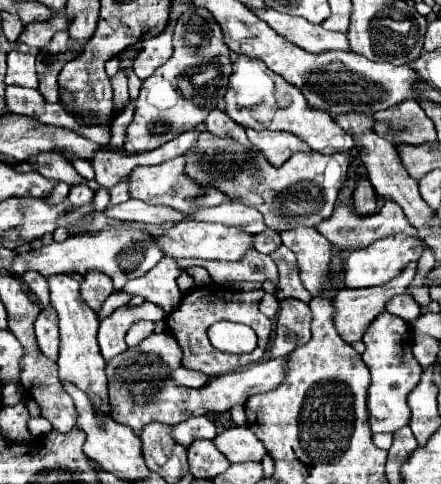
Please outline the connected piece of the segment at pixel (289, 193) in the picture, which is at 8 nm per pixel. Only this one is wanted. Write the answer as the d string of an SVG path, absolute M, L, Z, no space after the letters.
M204 131L198 145L186 153L186 173L190 177L194 177L200 185L212 185L230 197L256 207L270 229L282 231L300 225L314 227L332 213L338 191L346 181L350 159L346 153L322 155L318 151L310 151L294 153L282 167L272 167L262 155L258 155L254 163L260 167L260 177L250 175L246 149L240 143L214 137L208 131Z

